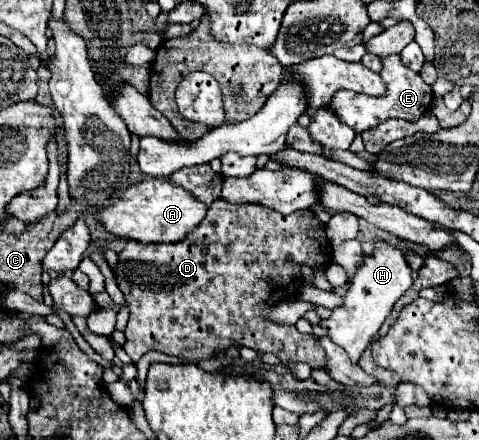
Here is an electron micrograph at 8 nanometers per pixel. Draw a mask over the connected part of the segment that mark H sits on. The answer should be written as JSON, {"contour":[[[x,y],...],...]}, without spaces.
{"contour":[[[370,237],[370,243],[372,253],[362,255],[362,265],[346,281],[346,293],[342,295],[344,303],[332,309],[332,315],[328,319],[320,321],[320,327],[328,331],[328,337],[340,345],[356,363],[364,349],[370,345],[370,339],[378,333],[384,319],[390,315],[394,303],[406,289],[412,287],[412,269],[406,261],[406,255],[396,245],[390,245],[380,237]]]}

